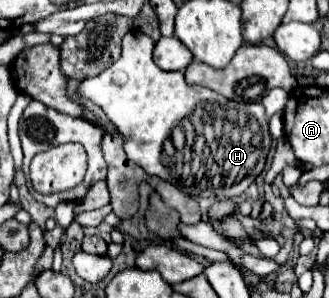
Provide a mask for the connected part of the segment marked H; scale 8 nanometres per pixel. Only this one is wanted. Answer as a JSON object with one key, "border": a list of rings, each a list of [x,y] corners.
{"border":[[[131,30],[123,38],[121,58],[95,78],[79,84],[77,94],[93,104],[101,106],[117,130],[125,138],[125,154],[131,162],[141,166],[147,174],[159,176],[165,182],[177,186],[189,196],[239,196],[255,178],[263,172],[271,146],[265,108],[259,102],[233,102],[225,96],[185,82],[183,72],[165,72],[155,66],[153,54],[155,42],[139,32]]]}

